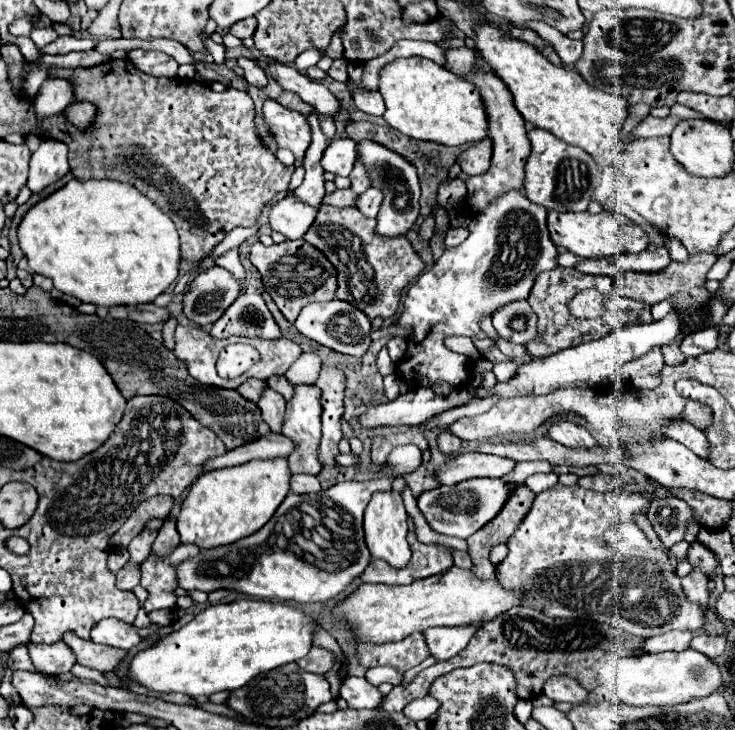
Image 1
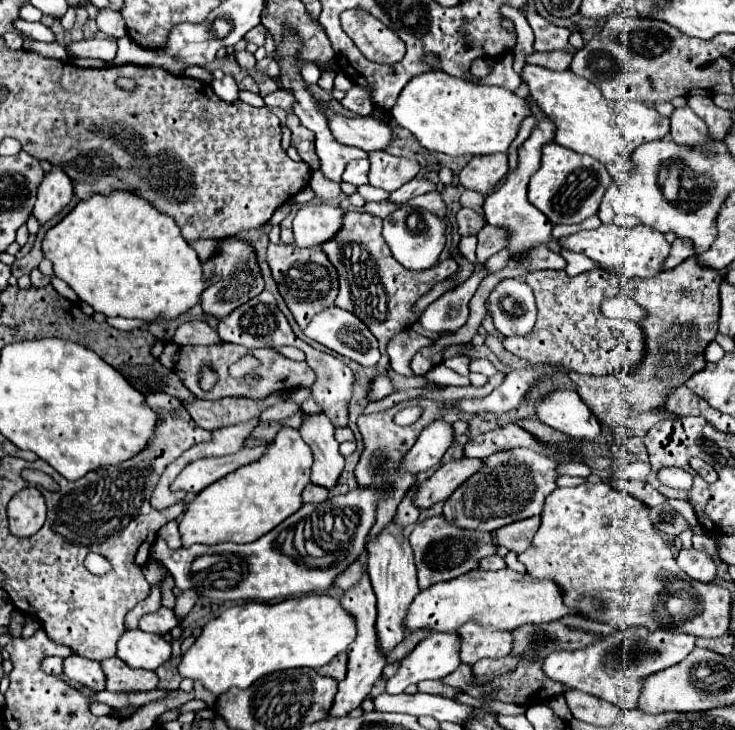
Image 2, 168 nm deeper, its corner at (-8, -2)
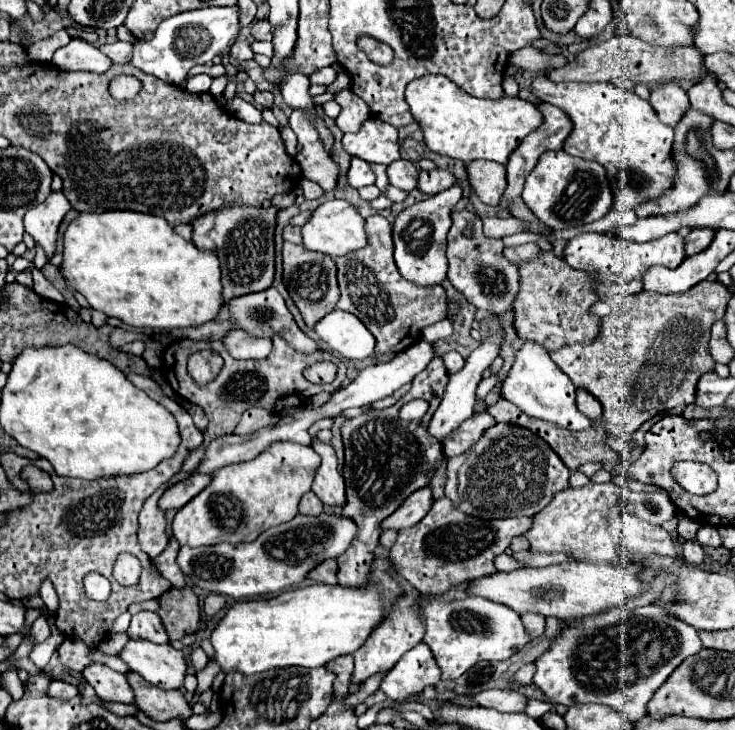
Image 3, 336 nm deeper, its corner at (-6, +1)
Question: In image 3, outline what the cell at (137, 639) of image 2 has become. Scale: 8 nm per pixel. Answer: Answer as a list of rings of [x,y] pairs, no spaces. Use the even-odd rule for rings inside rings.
[[[129,641],[119,655],[131,671],[161,689],[181,689],[187,675],[187,659],[181,651],[151,641]]]

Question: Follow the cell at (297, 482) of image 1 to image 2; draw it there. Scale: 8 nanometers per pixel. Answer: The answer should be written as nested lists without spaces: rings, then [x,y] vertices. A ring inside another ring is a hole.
[[[307,484],[303,490],[303,502],[323,502],[327,500],[329,490],[323,486],[315,486],[315,484]]]

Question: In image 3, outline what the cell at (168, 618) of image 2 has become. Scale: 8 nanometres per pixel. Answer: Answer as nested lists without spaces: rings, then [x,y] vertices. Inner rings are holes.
[[[149,611],[133,615],[131,625],[127,629],[127,635],[129,635],[129,639],[149,639],[149,641],[153,641],[157,645],[169,643],[169,637],[165,635],[165,629],[161,625],[159,615],[149,613]]]

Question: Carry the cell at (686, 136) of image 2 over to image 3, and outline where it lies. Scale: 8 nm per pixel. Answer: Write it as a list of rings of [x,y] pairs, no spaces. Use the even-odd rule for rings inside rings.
[[[669,81],[669,83],[655,85],[651,89],[649,103],[655,109],[661,123],[675,127],[687,109],[689,97],[687,97],[687,91],[683,87],[679,87],[675,81]]]

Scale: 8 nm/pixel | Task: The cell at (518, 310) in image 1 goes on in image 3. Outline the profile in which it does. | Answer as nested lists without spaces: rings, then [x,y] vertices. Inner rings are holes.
[[[453,211],[453,225],[447,233],[447,259],[449,259],[449,281],[451,285],[465,295],[465,299],[477,309],[503,315],[513,307],[513,301],[519,293],[519,271],[517,265],[509,263],[503,257],[503,241],[485,237],[481,219],[471,211]],[[473,223],[473,237],[463,237],[463,229]]]

